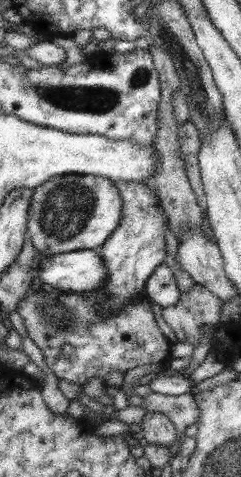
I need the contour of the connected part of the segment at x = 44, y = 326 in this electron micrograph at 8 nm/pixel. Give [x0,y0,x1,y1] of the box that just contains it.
[17,283,171,385]

